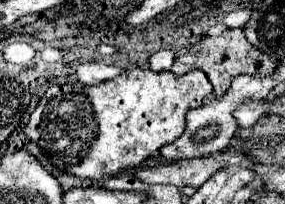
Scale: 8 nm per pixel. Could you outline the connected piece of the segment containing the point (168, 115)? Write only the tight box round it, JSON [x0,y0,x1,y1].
[25,67,213,181]

